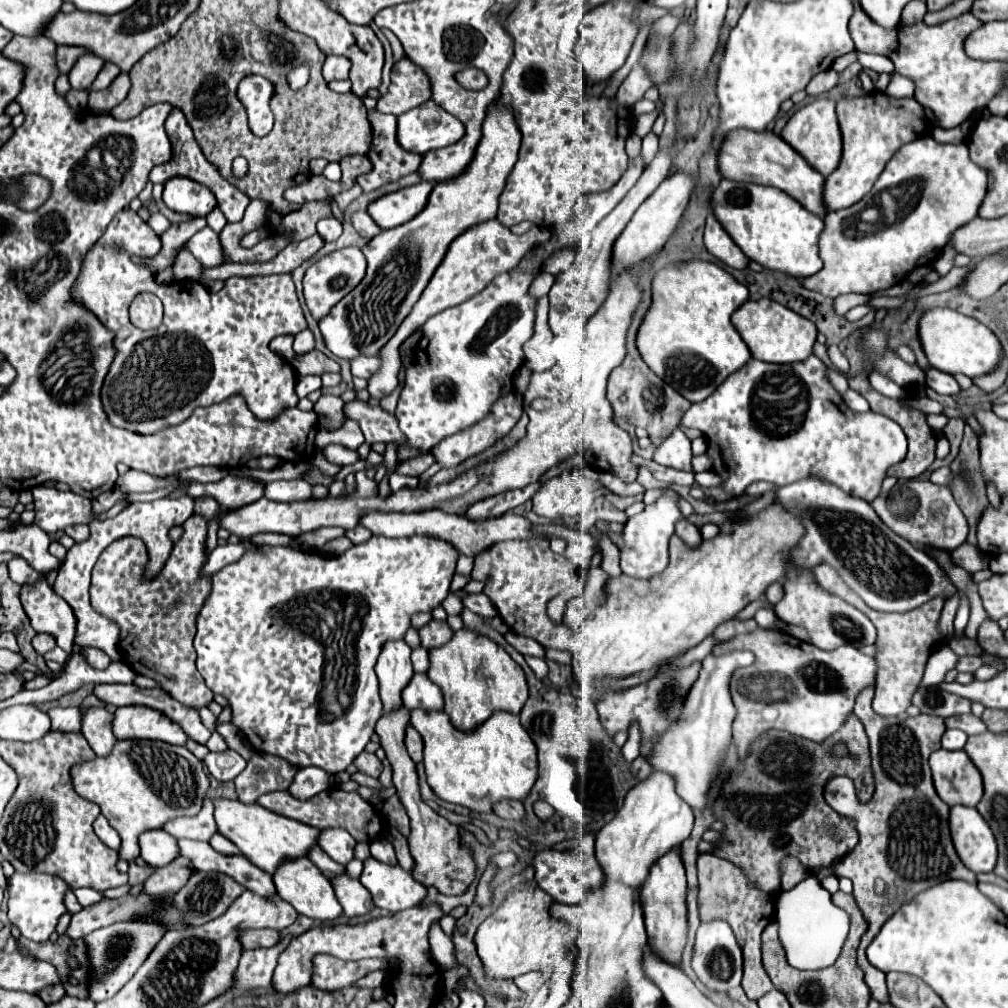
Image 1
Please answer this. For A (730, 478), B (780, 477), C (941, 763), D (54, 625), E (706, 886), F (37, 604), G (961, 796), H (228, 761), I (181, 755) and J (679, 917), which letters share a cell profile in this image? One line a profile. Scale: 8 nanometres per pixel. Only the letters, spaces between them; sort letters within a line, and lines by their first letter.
A B
C G
D F
E
H
I
J

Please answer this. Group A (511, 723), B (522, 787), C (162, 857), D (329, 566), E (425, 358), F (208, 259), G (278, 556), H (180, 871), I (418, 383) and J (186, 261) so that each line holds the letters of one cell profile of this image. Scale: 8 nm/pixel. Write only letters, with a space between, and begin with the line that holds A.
A B
C
D G
E I
F
H
J

